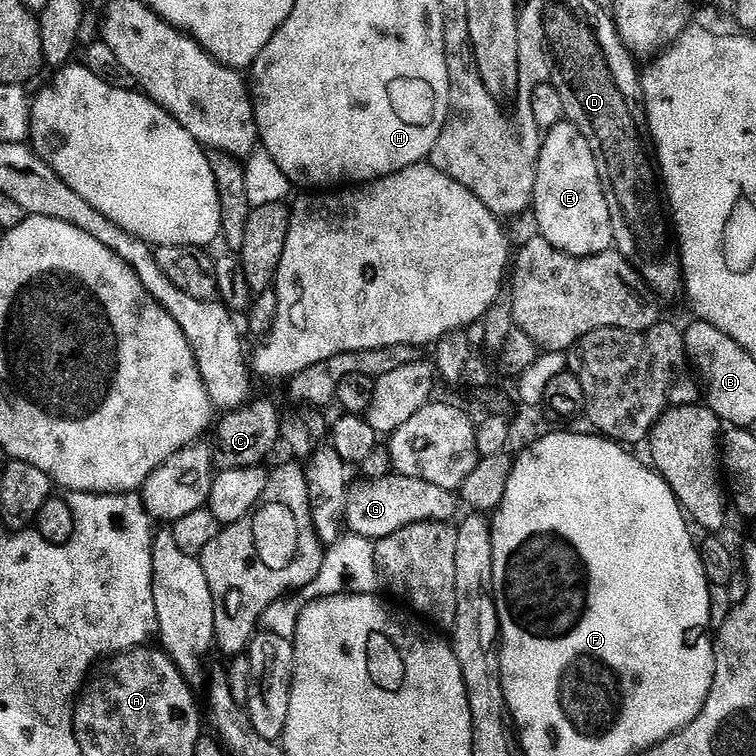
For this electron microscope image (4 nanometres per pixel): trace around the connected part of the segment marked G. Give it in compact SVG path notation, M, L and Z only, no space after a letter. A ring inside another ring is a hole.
M390 472L387 476L360 482L347 491L344 524L351 534L375 542L414 523L450 522L455 519L453 516L458 507L455 493L421 479Z

